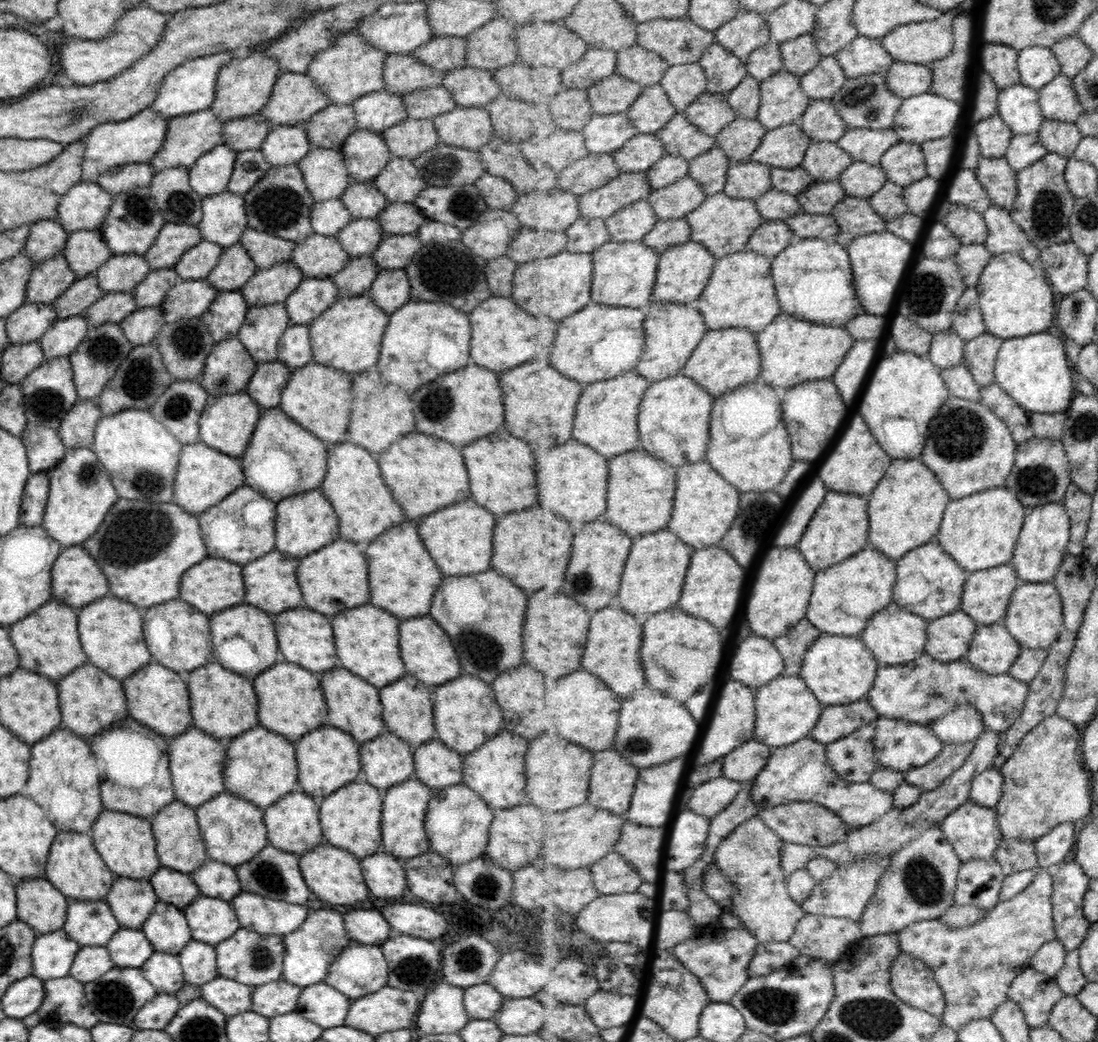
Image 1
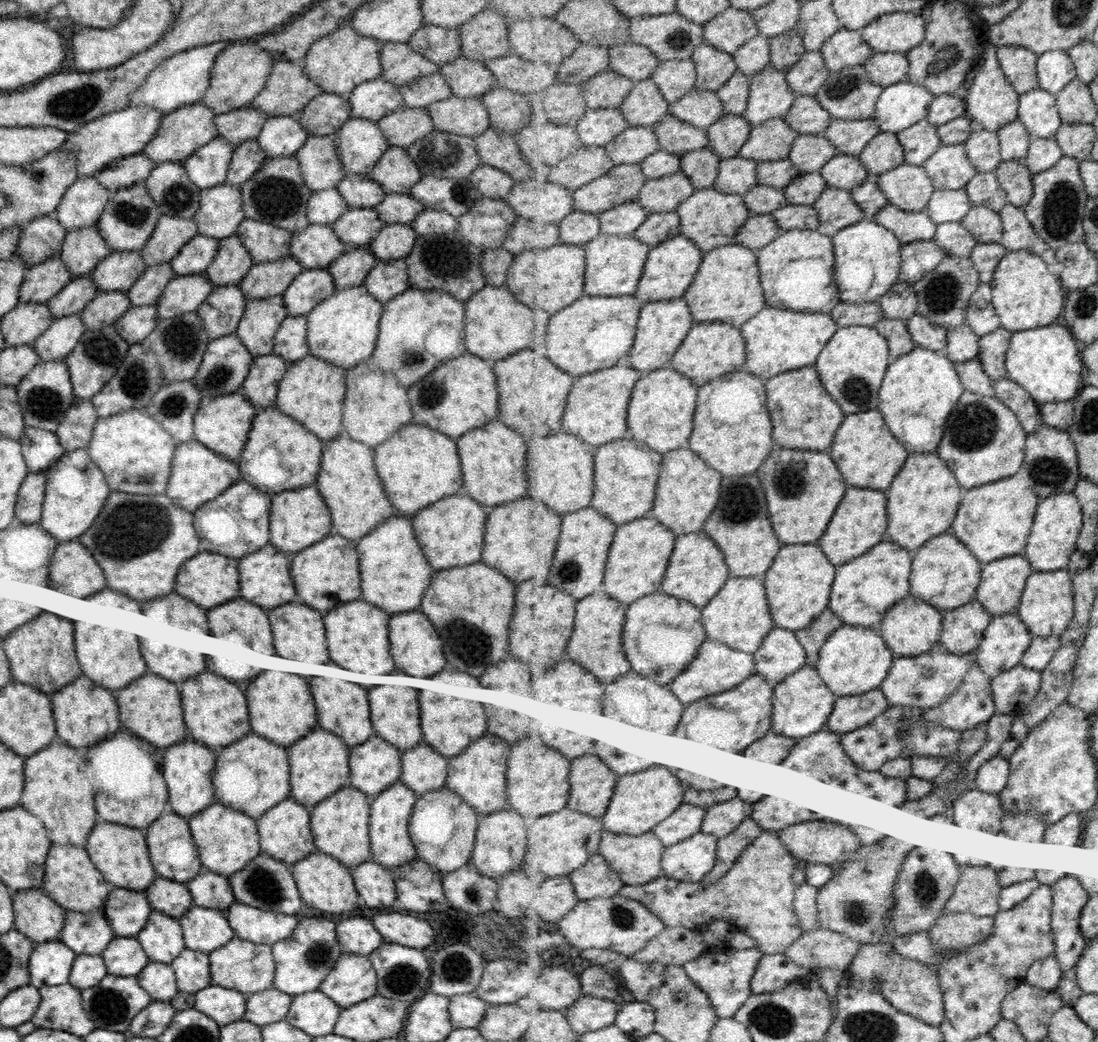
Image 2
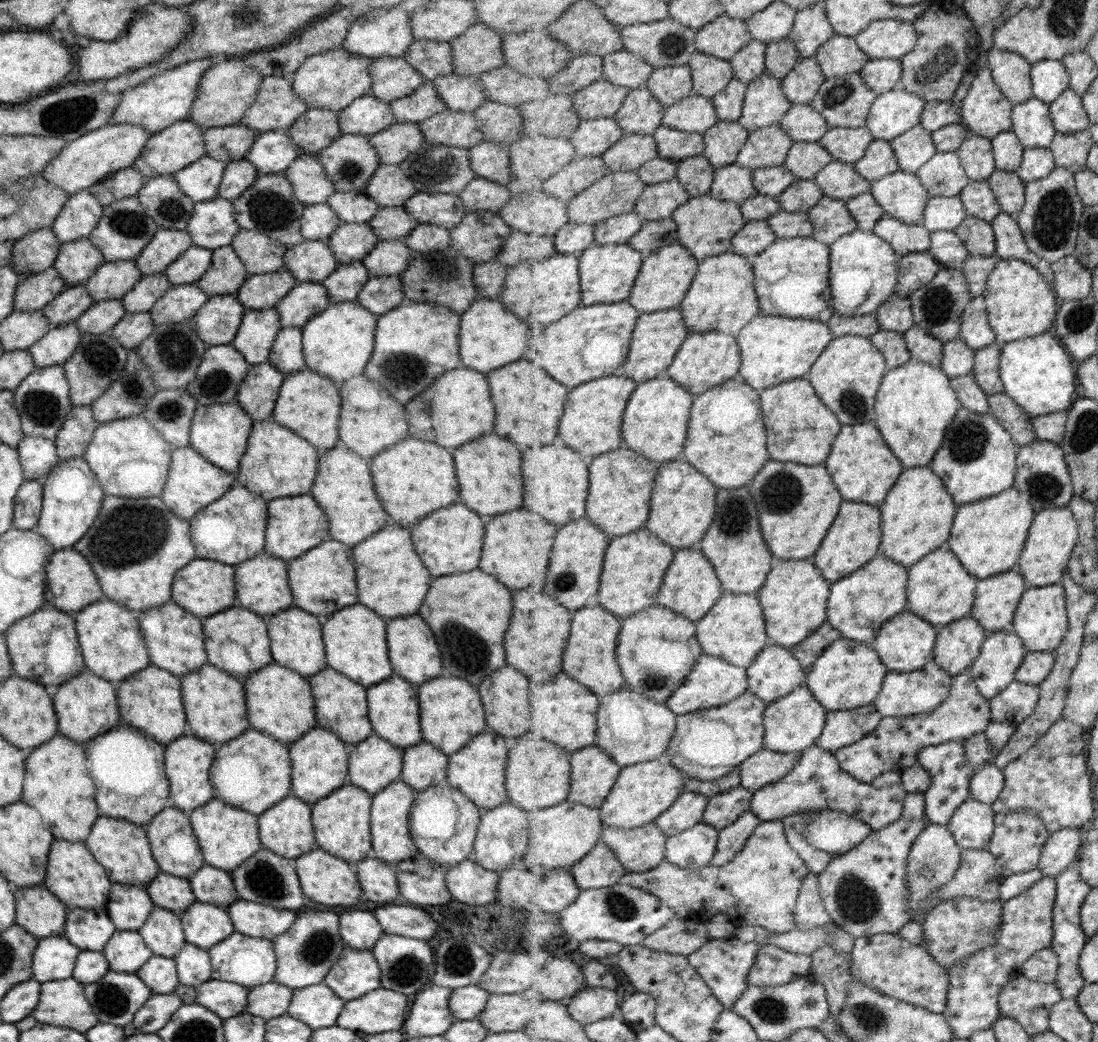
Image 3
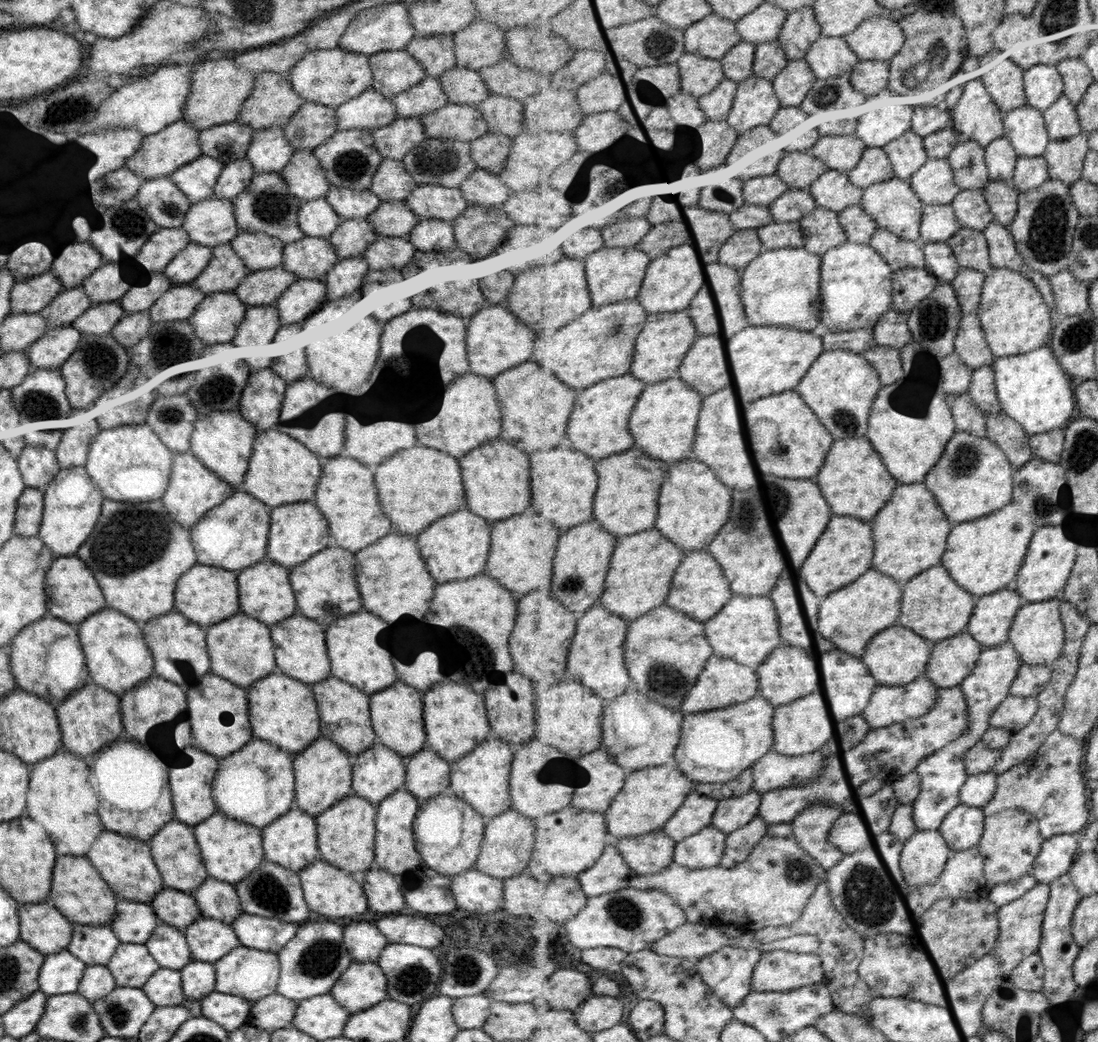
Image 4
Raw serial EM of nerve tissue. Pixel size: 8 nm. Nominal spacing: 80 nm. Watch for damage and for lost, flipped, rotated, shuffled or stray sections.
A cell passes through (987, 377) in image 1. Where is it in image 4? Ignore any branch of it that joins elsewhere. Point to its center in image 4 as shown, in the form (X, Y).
(984, 387)

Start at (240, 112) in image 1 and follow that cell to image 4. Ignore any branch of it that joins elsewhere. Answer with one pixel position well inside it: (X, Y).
(217, 88)

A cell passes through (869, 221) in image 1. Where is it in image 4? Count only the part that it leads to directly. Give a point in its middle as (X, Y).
(824, 231)

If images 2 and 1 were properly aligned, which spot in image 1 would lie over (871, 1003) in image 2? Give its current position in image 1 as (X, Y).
(870, 992)

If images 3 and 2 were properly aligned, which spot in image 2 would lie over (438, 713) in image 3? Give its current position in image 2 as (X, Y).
(437, 717)

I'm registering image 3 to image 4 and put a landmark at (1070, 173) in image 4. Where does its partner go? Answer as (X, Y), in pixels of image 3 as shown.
(1071, 167)

